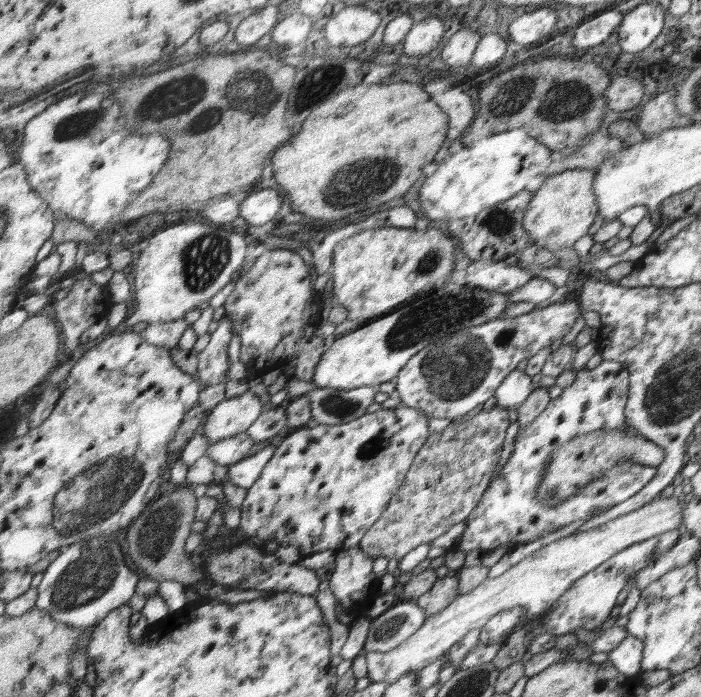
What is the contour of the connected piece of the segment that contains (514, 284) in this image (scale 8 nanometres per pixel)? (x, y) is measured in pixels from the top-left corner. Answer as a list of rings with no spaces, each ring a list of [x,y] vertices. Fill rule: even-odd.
[[[472,262],[466,269],[466,282],[468,286],[481,287],[488,291],[497,291],[507,294],[527,284],[533,276],[529,276],[527,270],[519,268],[518,265],[509,266],[506,262]]]

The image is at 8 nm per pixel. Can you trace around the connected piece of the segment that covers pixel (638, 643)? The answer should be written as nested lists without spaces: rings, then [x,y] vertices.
[[[628,635],[618,646],[608,652],[608,659],[619,671],[630,677],[643,676],[643,646],[641,638]]]

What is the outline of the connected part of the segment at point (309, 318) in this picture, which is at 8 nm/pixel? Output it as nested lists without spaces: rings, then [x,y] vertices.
[[[292,247],[275,249],[262,254],[259,260],[248,271],[242,273],[241,278],[236,282],[236,288],[234,288],[232,294],[228,296],[223,307],[225,308],[226,315],[235,322],[236,333],[239,335],[241,342],[240,363],[244,364],[246,371],[251,372],[254,370],[254,372],[258,372],[258,375],[262,377],[268,370],[272,370],[280,360],[284,360],[286,356],[292,354],[292,357],[295,359],[294,378],[304,381],[312,380],[312,377],[315,376],[316,366],[319,365],[319,362],[325,354],[324,352],[320,352],[322,346],[324,346],[324,339],[316,336],[316,330],[318,330],[318,326],[320,326],[320,321],[322,320],[320,314],[316,314],[316,312],[320,312],[320,306],[310,306],[310,304],[312,304],[312,296],[314,296],[314,288],[312,288],[312,280],[310,280],[310,270],[308,270],[308,266],[304,264],[302,257],[298,256],[298,253],[295,253]]]

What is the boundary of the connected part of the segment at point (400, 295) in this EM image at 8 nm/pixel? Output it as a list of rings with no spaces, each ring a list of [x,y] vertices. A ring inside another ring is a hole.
[[[384,226],[360,232],[339,243],[333,251],[333,262],[328,273],[334,280],[335,303],[348,309],[348,320],[356,320],[356,318],[366,320],[378,314],[386,314],[386,312],[376,312],[376,306],[394,308],[400,302],[416,296],[418,292],[426,292],[428,288],[436,287],[438,282],[446,283],[456,264],[454,256],[456,250],[452,238],[438,228],[428,228],[421,232],[417,229]]]

